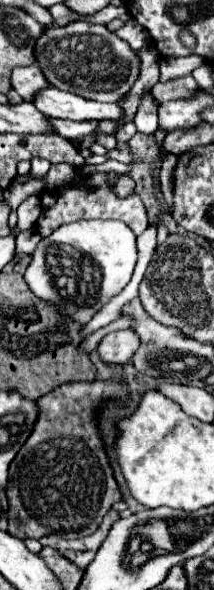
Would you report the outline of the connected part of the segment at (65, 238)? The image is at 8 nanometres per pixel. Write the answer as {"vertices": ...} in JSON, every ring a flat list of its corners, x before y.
{"vertices":[[103,219,75,221,61,225,51,237,39,241,33,253,33,261,25,271,25,281,31,285,31,291,37,297,43,297,45,301,53,301,59,309,69,313,71,319,85,325,111,297,123,291,123,287,129,283,133,275,135,263,137,263,135,233,123,221,103,221]]}

